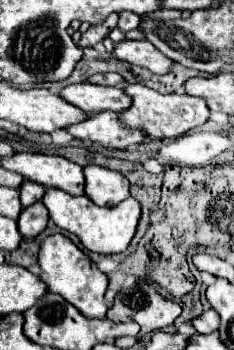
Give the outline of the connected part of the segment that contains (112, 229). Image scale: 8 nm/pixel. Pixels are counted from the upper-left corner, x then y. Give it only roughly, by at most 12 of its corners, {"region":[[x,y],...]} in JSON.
{"region":[[46,189],[42,203],[88,251],[126,251],[140,203],[98,207],[86,195]]}

